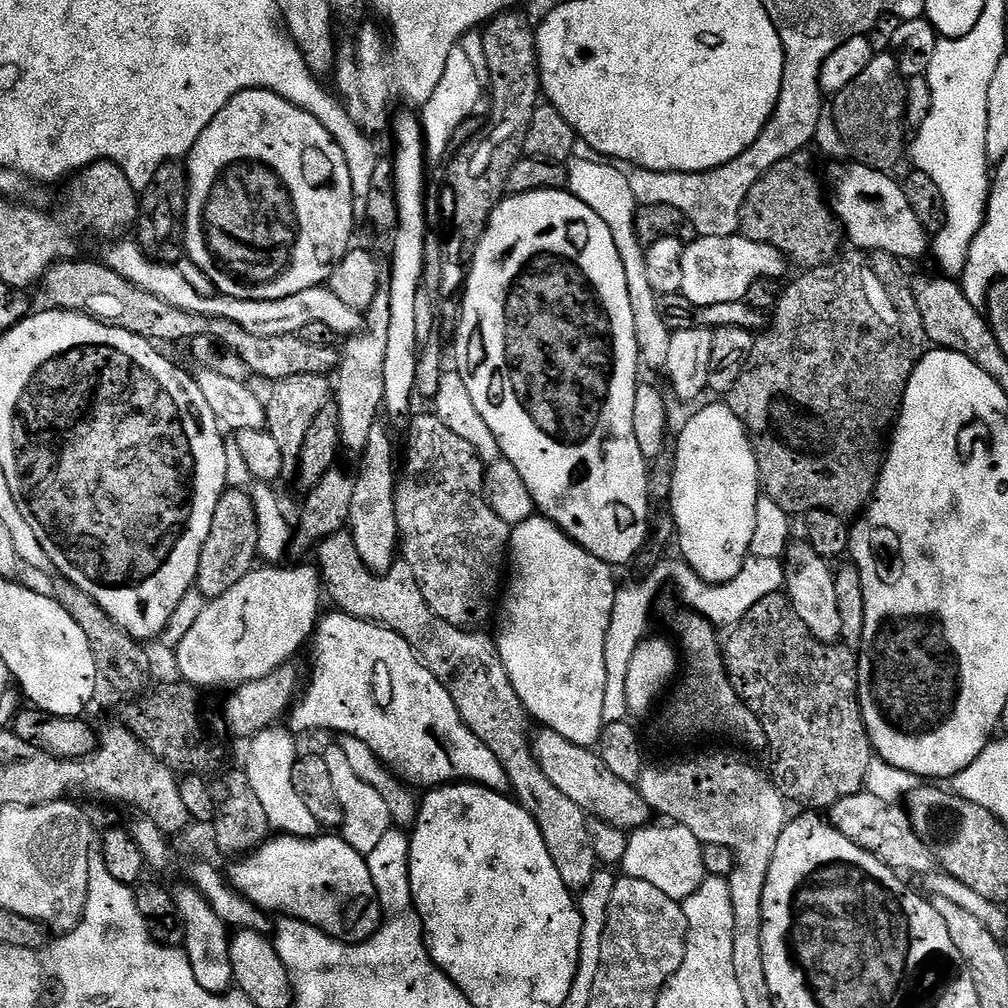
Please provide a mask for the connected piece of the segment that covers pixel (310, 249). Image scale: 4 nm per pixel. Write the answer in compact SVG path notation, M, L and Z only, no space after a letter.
M251 88L239 92L219 114L202 130L198 142L194 142L192 151L186 157L188 169L188 208L184 211L184 251L187 259L196 263L196 268L213 284L215 291L222 296L239 300L277 300L290 298L290 294L302 294L302 290L321 287L332 275L333 268L353 247L352 227L358 223L358 217L352 201L350 186L350 166L334 138L306 110L286 102L278 94L264 88Z

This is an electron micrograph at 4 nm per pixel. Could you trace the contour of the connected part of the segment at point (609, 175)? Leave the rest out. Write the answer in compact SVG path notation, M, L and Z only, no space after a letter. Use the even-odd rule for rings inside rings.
M573 159L568 165L568 187L573 196L590 206L607 226L614 237L622 266L626 273L627 290L629 291L630 306L634 315L635 340L640 350L641 365L646 369L665 369L670 354L670 338L672 333L658 315L657 293L650 284L647 275L646 252L636 236L636 209L638 207L634 194L631 193L627 173L614 164L596 164L580 159Z

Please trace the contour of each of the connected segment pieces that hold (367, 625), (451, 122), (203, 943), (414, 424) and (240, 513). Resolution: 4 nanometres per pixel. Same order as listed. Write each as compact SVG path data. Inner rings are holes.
M332 610L329 616L328 613L321 615L314 633L315 644L316 673L308 684L308 693L305 696L303 693L290 709L290 728L293 733L299 734L307 728L329 728L340 736L358 738L366 742L370 750L374 750L374 754L393 776L416 790L467 782L481 784L495 792L509 791L508 775L502 762L494 758L494 750L490 750L490 746L486 746L478 734L464 725L463 718L458 714L458 706L454 706L454 698L450 698L446 686L438 682L438 678L416 655L406 638L391 632L389 628L381 628L379 624Z
M458 46L450 54L450 58L446 58L446 71L442 73L434 94L430 94L430 102L426 102L419 113L420 124L424 128L424 154L429 165L445 163L454 130L458 130L458 126L462 126L462 122L466 122L471 116L477 115L480 88L482 81L478 78L478 70L474 70L464 47Z
M185 882L180 889L172 892L176 903L176 916L180 920L180 928L184 931L182 951L188 955L190 970L194 970L194 978L198 978L198 986L207 992L223 994L233 987L232 967L230 966L230 929L212 909L212 905L191 883Z
M435 414L428 416L413 415L406 429L406 435L408 435L408 457L405 460L403 457L402 471L399 473L396 482L396 513L398 514L398 530L400 531L399 555L402 557L403 563L408 564L410 570L414 570L414 578L418 578L422 598L426 598L430 610L434 610L434 614L438 614L438 618L442 618L459 628L484 626L484 623L491 616L493 619L494 605L497 603L498 593L502 588L502 573L505 571L506 557L509 555L510 533L510 525L502 522L502 518L498 518L498 514L494 512L486 496L486 490L484 489L486 466L480 461L478 454L474 454L474 446L470 446L470 442L466 442L466 438L458 438L458 434L454 434L454 430L448 429L447 426L442 426L440 417Z
M225 491L218 502L218 510L214 510L214 522L210 522L210 534L202 546L202 558L198 558L197 591L208 600L226 594L257 567L259 555L256 504L247 491Z

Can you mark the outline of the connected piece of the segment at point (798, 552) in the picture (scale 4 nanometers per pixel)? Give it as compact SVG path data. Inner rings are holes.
M796 538L788 545L786 567L784 570L784 588L789 602L794 606L794 614L806 622L806 630L814 634L824 644L834 644L842 634L842 617L838 615L838 601L833 565L821 558L808 544L807 539Z

